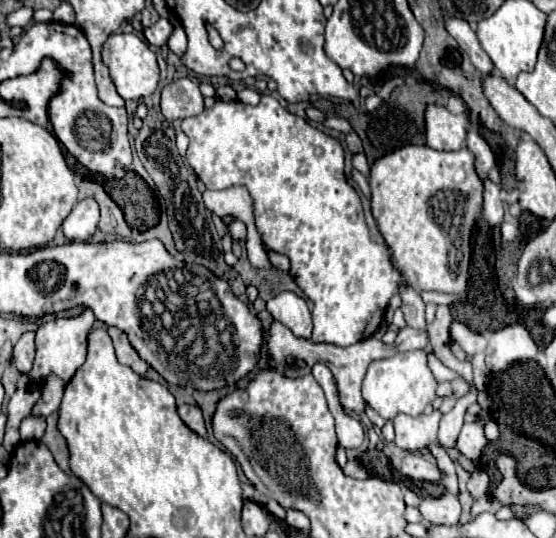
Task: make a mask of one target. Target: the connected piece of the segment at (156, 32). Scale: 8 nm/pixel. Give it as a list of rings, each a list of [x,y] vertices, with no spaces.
[[[160,18],[157,25],[154,24],[149,25],[149,27],[143,27],[143,35],[145,35],[145,39],[147,39],[151,45],[157,45],[157,47],[165,45],[171,34],[171,23],[168,20],[161,19],[164,18]]]

